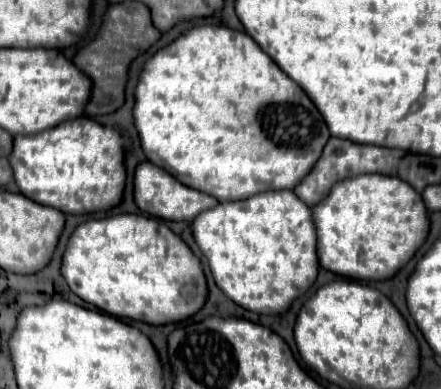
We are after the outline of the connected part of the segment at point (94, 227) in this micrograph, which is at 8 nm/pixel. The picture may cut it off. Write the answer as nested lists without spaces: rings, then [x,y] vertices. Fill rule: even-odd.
[[[113,215],[103,219],[89,219],[79,225],[67,245],[61,273],[67,279],[71,291],[97,309],[133,321],[151,325],[179,323],[195,315],[209,297],[207,277],[201,259],[187,247],[187,243],[175,235],[165,223],[145,215]]]

